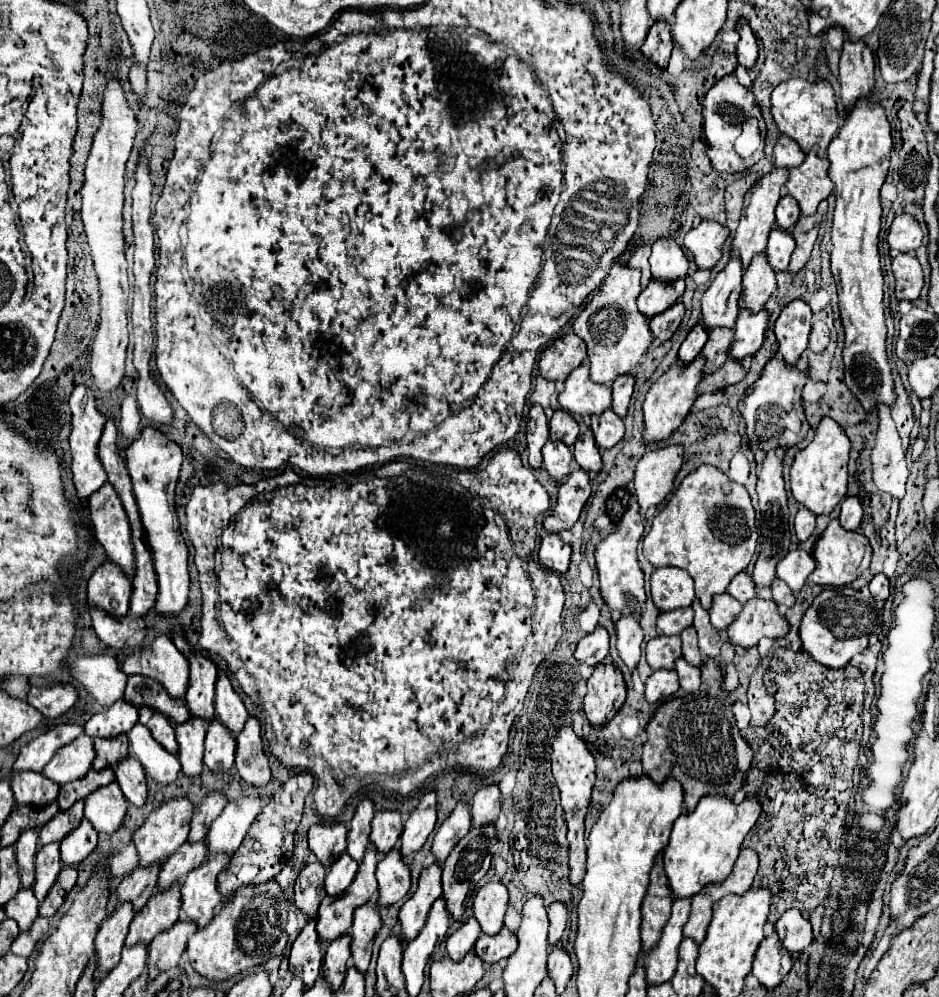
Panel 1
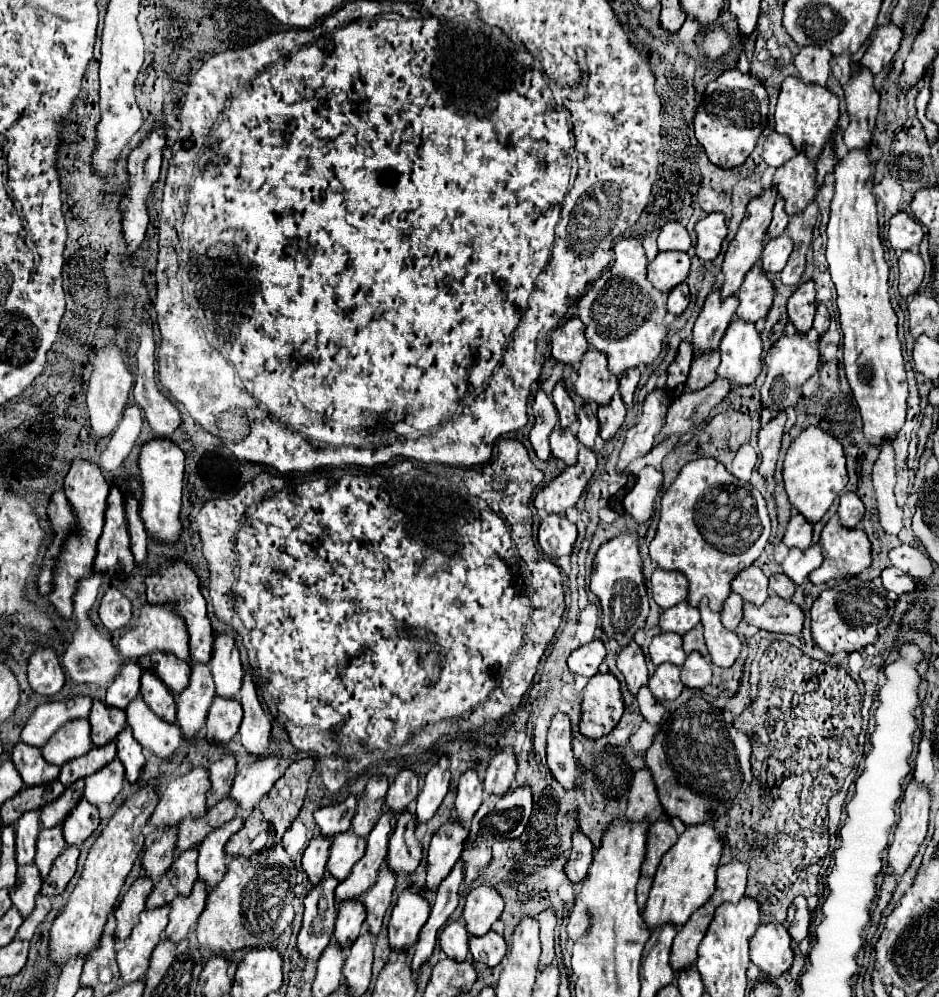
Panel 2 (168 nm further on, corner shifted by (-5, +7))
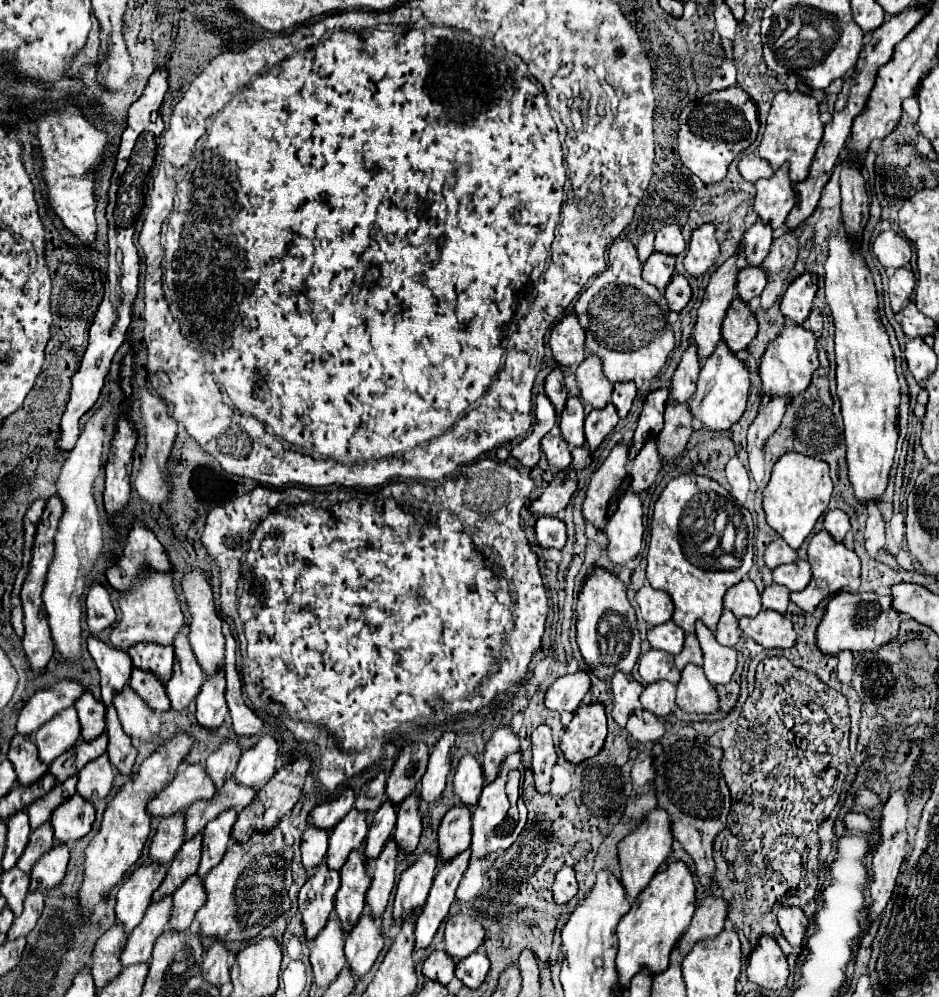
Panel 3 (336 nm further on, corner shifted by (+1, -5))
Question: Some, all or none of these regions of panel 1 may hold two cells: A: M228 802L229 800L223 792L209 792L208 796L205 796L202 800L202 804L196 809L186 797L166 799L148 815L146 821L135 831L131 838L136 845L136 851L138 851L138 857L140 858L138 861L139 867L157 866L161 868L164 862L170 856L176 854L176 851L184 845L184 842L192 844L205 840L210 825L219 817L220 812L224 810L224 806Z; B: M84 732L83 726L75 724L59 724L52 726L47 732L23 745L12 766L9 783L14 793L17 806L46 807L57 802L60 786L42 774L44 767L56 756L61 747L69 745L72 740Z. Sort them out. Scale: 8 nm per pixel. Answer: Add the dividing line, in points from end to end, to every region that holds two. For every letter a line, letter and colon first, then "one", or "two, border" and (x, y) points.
A: two, border (196, 809), (189, 823), (187, 841)
B: two, border (11, 771), (16, 773), (32, 770), (41, 773)

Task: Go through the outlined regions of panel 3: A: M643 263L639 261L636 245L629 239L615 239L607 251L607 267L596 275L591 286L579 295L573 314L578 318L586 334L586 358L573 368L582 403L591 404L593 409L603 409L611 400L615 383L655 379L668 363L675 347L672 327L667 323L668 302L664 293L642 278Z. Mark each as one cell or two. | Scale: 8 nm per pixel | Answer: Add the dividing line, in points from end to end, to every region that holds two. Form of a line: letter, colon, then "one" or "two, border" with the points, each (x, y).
A: two, border (587, 353), (593, 353), (600, 360), (602, 373), (613, 384)

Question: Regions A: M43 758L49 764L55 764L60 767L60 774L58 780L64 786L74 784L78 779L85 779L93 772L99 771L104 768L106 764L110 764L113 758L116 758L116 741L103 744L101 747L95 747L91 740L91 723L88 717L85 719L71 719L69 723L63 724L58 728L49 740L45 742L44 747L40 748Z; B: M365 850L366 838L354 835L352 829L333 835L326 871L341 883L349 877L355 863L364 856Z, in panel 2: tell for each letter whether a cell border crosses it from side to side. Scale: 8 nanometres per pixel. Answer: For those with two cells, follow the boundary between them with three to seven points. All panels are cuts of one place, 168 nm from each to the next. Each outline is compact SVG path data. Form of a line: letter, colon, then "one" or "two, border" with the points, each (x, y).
A: two, border (93, 744), (86, 752), (73, 759), (69, 759), (60, 767)
B: one

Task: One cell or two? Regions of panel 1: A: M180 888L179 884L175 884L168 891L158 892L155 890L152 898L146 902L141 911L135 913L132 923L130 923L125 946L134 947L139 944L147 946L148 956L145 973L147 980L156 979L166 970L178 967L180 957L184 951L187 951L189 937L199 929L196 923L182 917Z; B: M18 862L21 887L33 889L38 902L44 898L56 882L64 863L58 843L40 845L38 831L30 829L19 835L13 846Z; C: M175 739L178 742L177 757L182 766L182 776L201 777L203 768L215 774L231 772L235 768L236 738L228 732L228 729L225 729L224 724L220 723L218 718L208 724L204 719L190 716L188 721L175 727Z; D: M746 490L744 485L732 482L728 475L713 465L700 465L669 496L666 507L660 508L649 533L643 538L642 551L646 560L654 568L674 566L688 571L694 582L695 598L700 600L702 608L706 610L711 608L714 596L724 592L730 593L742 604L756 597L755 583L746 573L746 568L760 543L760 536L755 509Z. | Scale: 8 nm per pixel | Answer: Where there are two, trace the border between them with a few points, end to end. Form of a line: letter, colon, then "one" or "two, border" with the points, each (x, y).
A: two, border (181, 916), (164, 930), (146, 945)
B: two, border (40, 845), (34, 857), (35, 880), (33, 888)
C: two, border (209, 724), (204, 735), (203, 763), (205, 767)
D: two, border (745, 570), (737, 573), (731, 579), (727, 585), (727, 591)

